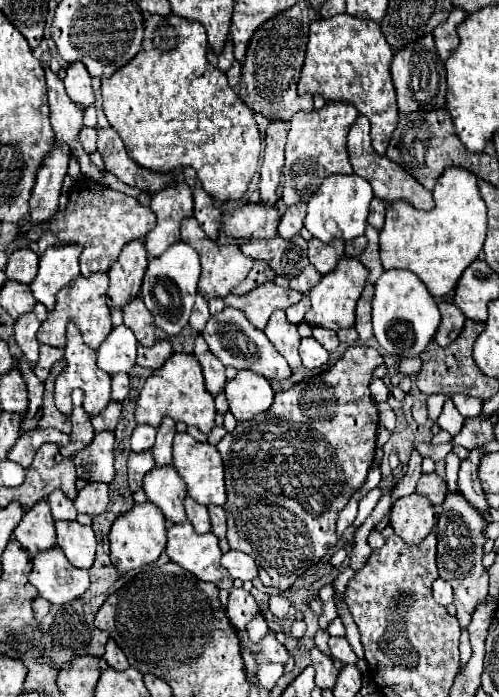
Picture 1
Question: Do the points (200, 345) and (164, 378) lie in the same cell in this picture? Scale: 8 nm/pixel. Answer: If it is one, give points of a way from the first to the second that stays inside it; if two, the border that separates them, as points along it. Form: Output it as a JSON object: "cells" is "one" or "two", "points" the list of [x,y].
{"cells":"two","points":[[193,354],[196,357],[196,362],[200,363],[205,389],[214,398]]}

